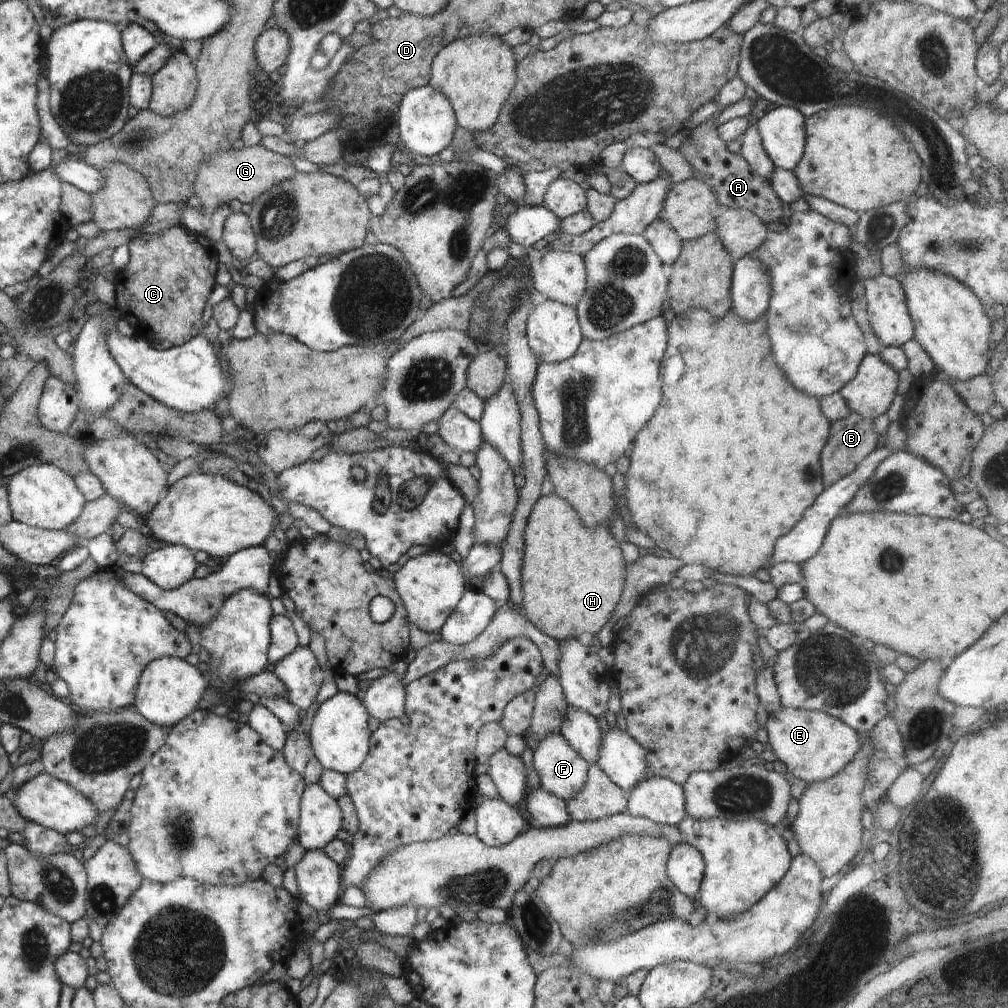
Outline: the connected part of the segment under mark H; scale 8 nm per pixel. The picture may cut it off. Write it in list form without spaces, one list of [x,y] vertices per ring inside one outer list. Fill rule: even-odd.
[[[556,493],[541,495],[531,508],[523,539],[525,544],[521,583],[523,592],[523,614],[544,634],[558,642],[576,639],[583,632],[590,634],[608,629],[614,607],[621,599],[625,587],[627,562],[620,543],[608,527],[598,525],[588,528],[581,523],[581,516],[566,500]]]

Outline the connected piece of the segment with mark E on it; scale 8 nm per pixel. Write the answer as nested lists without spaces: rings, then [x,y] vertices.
[[[780,707],[777,711],[769,713],[764,727],[769,743],[773,748],[777,759],[784,762],[791,775],[798,780],[810,783],[829,779],[840,772],[848,763],[851,763],[860,748],[859,734],[850,728],[845,722],[830,716],[822,711],[811,711],[806,709]]]

